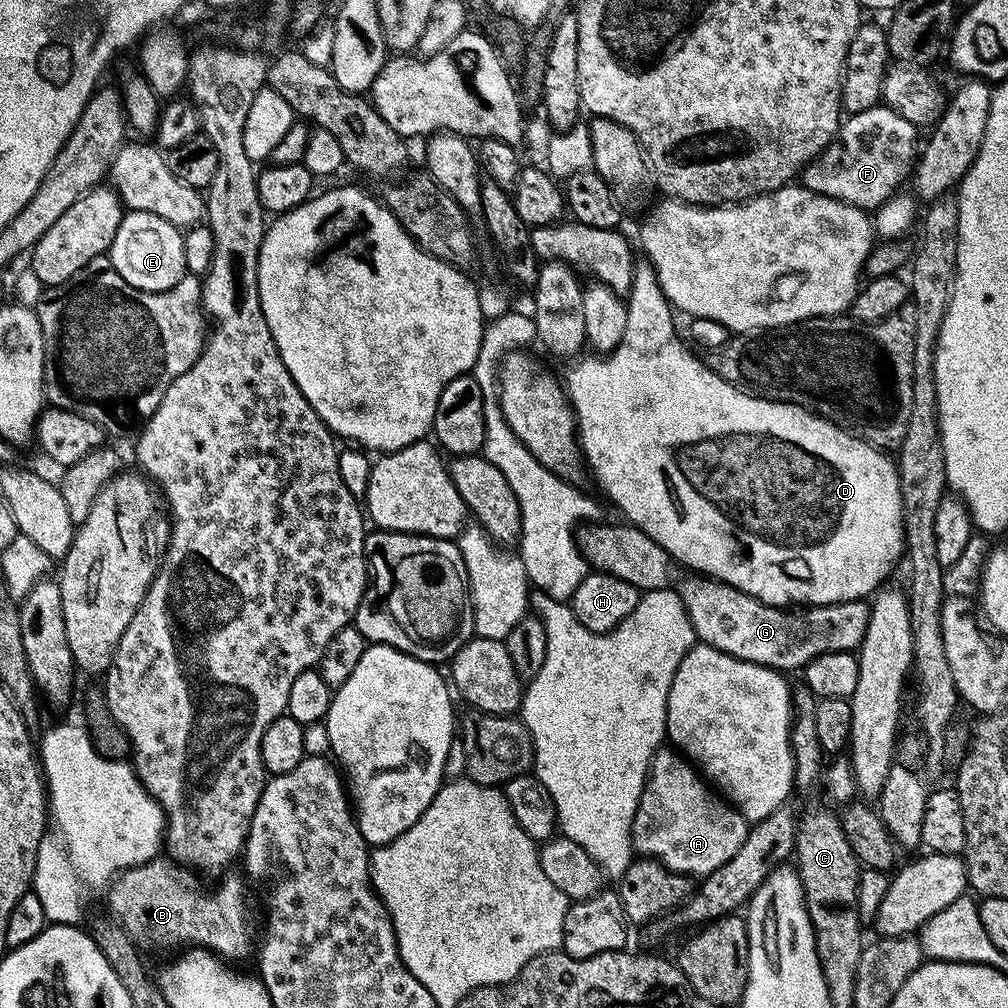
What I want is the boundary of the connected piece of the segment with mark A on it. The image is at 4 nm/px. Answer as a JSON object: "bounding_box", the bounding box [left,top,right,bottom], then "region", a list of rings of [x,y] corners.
{"bounding_box":[632,746,749,878],"region":[[[662,746],[652,755],[632,823],[632,846],[641,857],[654,859],[672,872],[681,872],[683,876],[703,878],[738,854],[738,846],[742,846],[749,827],[749,821],[743,814],[717,795],[706,783],[705,777],[679,751]]]}

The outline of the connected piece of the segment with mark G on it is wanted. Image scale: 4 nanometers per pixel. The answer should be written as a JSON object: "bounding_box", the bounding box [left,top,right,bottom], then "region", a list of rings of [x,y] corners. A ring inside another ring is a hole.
{"bounding_box":[678,574,870,674],"region":[[[688,574],[688,577],[678,585],[678,591],[699,643],[708,644],[714,650],[722,650],[722,654],[730,654],[742,662],[754,662],[767,668],[777,669],[784,674],[789,674],[788,672],[794,671],[795,668],[797,670],[807,668],[810,662],[814,662],[814,658],[822,654],[855,653],[868,629],[870,604],[867,599],[847,600],[841,604],[818,604],[805,607],[803,610],[789,610],[776,608],[734,586],[723,584],[721,580],[705,578],[700,574]]]}

